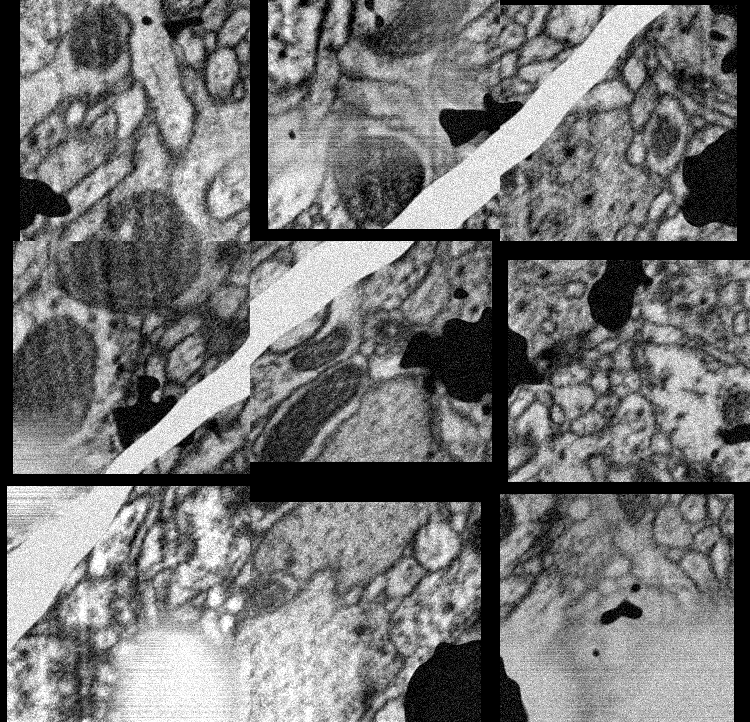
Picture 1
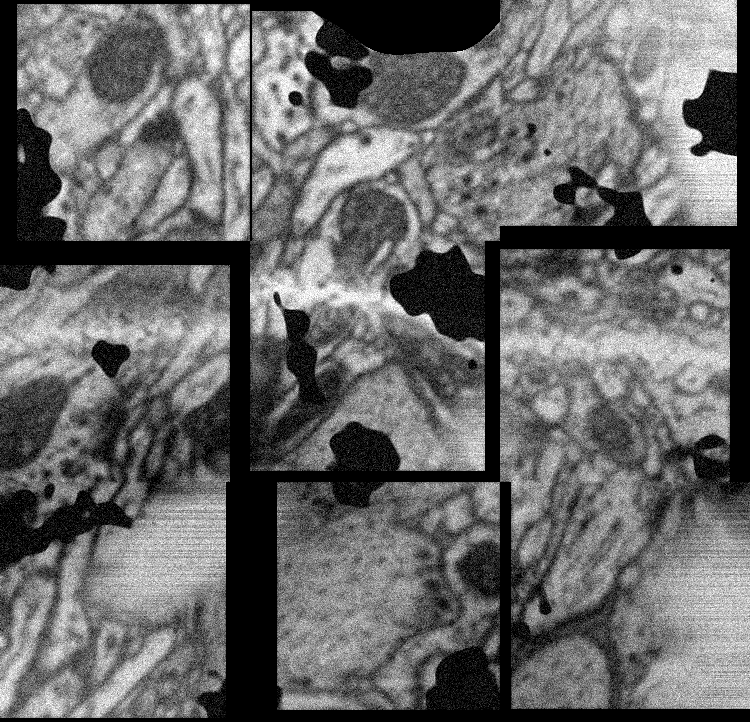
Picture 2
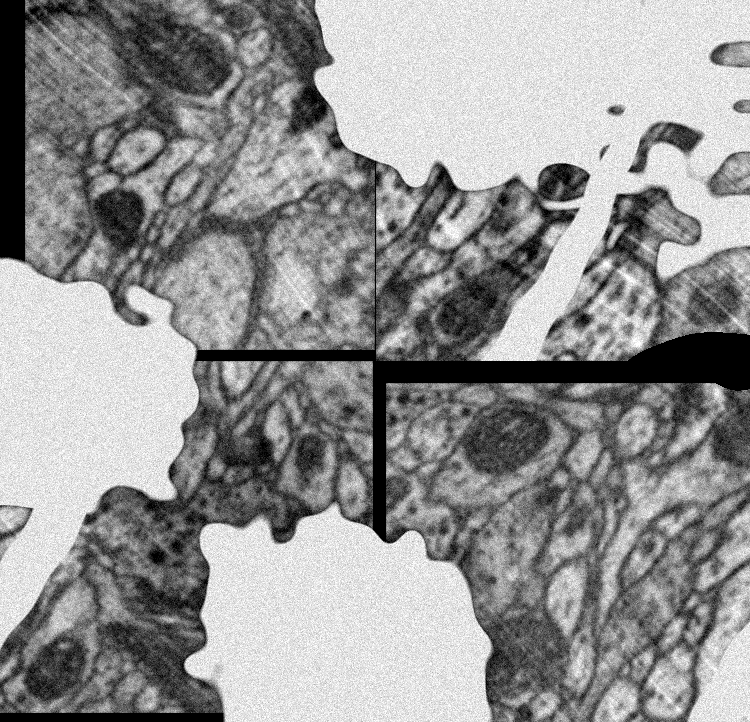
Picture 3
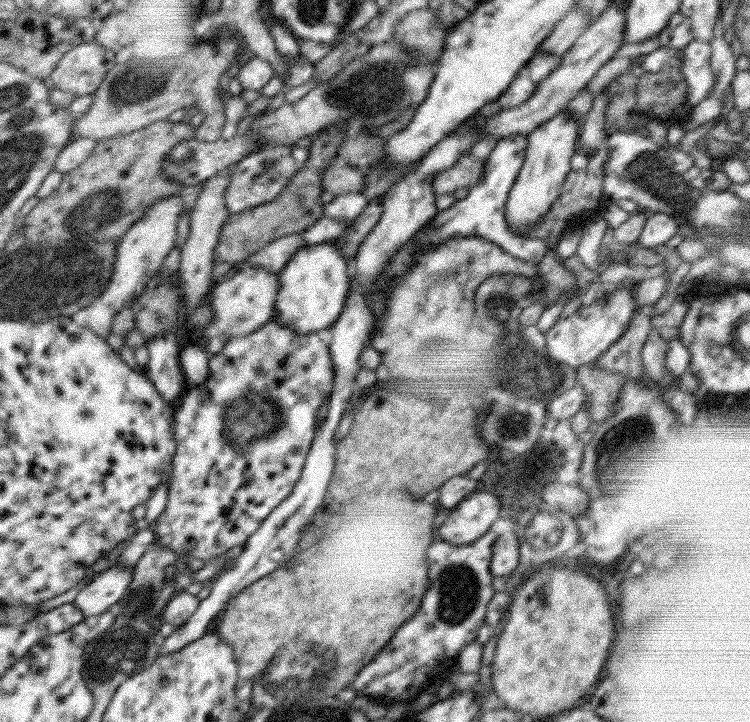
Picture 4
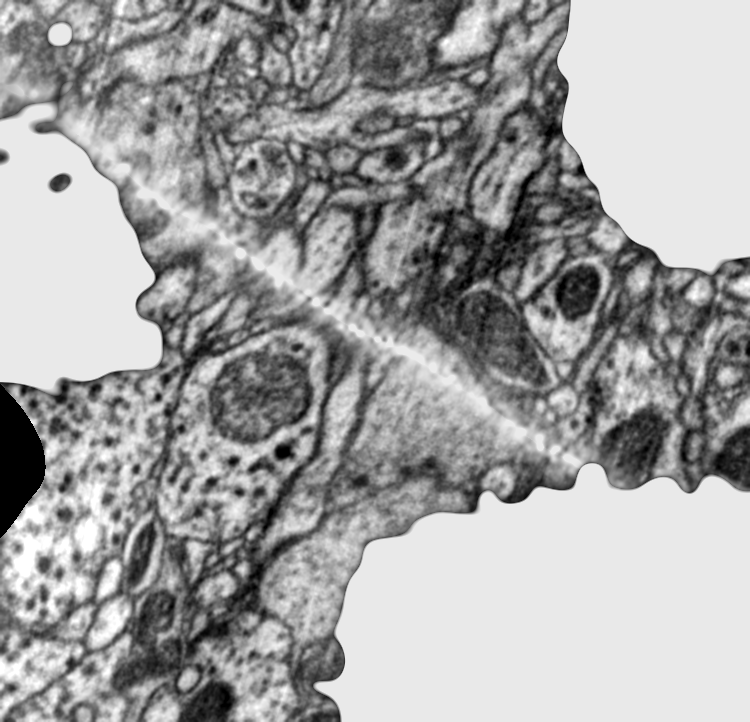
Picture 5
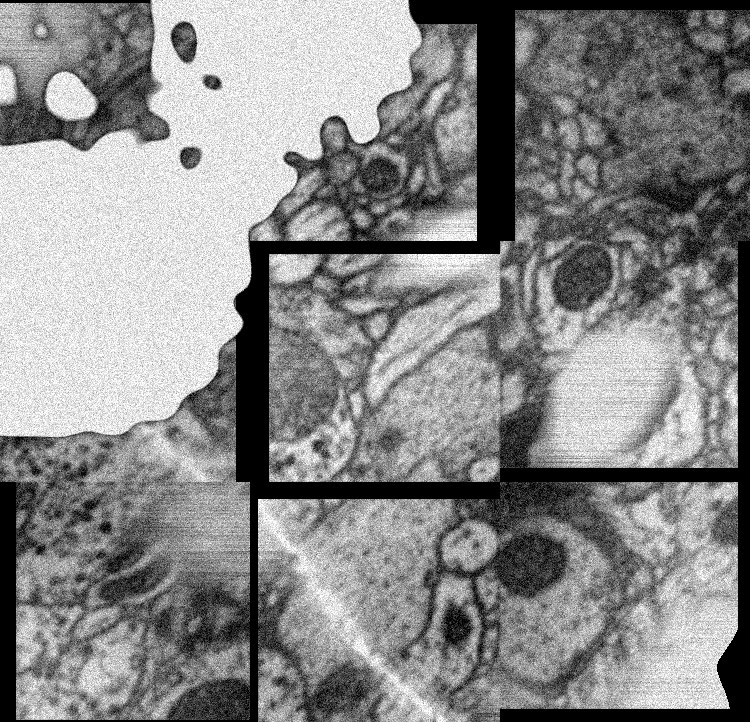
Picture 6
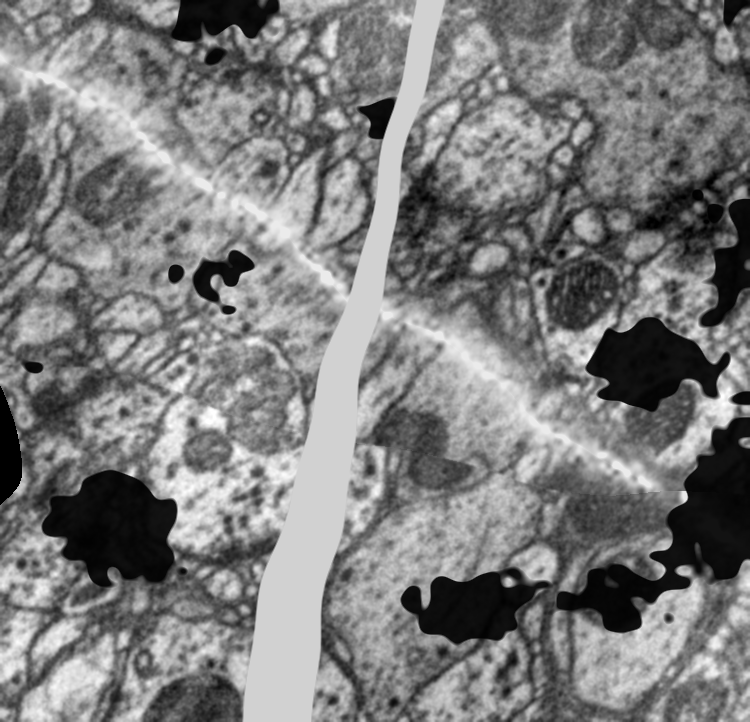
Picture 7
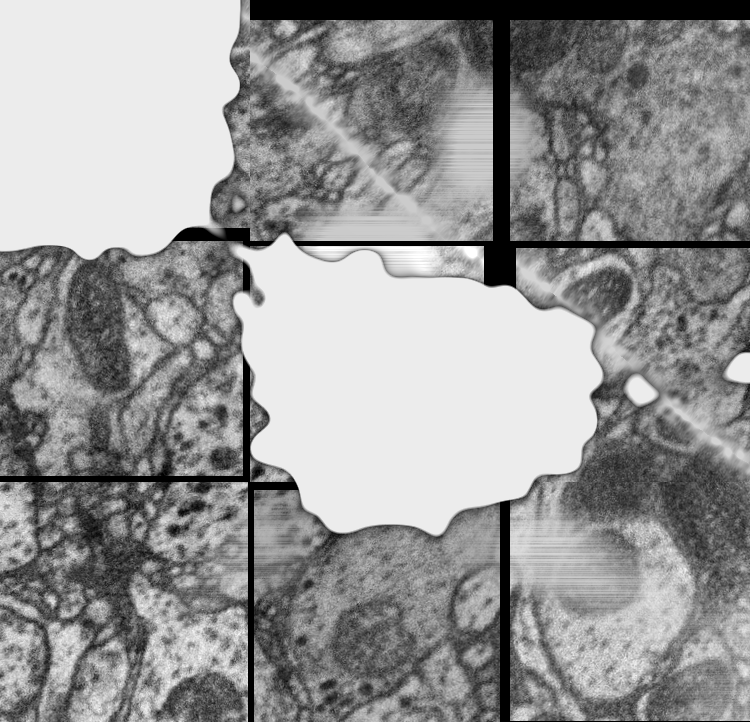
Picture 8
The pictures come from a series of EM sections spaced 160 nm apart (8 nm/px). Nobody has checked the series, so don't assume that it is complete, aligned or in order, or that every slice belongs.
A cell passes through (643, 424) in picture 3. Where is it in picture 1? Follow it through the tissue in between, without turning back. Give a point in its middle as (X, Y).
(222, 70)

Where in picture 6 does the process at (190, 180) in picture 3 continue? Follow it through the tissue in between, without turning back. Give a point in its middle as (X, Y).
(489, 586)

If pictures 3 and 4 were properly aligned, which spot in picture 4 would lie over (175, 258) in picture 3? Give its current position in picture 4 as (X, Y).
(516, 617)

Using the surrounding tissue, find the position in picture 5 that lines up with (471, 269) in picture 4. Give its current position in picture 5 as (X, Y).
(447, 219)

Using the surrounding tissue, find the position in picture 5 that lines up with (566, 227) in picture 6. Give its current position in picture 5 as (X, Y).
(532, 214)

